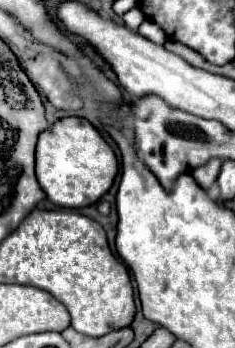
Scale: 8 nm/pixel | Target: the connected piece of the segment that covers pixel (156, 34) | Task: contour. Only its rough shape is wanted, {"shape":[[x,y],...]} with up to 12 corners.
{"shape":[[151,20],[139,26],[137,32],[155,44],[165,44],[165,34]]}

